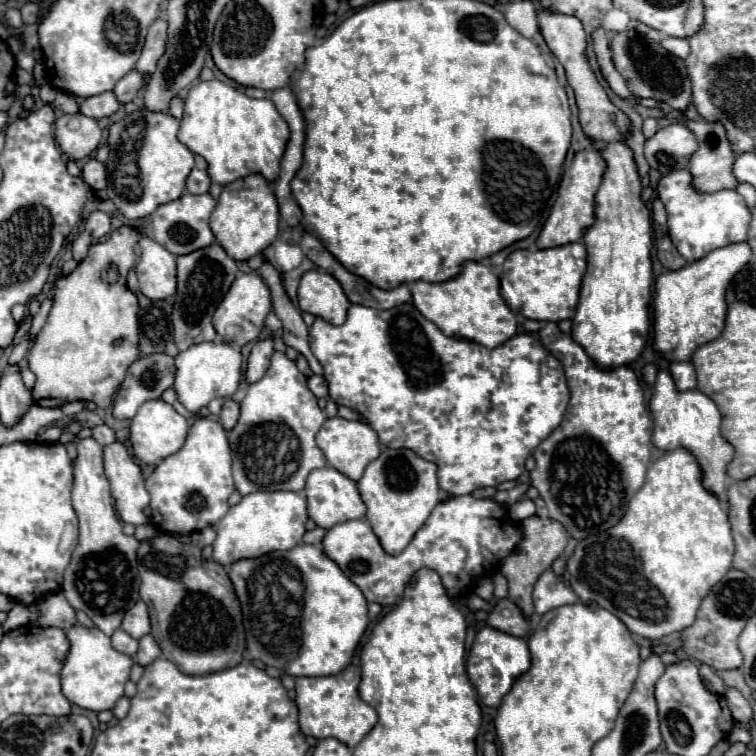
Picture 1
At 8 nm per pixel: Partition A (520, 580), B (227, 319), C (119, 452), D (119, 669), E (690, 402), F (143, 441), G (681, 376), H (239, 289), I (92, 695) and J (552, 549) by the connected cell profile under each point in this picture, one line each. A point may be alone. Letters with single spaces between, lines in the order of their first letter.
A J
B H
C
D I
E
F
G

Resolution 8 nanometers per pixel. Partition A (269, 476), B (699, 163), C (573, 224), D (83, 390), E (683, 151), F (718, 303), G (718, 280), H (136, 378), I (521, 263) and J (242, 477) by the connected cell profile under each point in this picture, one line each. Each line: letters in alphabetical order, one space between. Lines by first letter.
A J
B
C
D
E
F G
H
I

